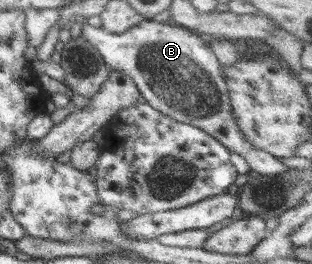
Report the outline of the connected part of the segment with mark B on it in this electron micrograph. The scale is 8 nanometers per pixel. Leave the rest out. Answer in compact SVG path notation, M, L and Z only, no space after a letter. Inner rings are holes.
M151 19L142 20L121 33L111 33L101 26L94 28L94 26L84 23L81 26L81 35L92 47L96 48L110 71L128 76L136 84L136 88L142 94L142 102L156 109L160 114L172 118L172 120L191 124L202 129L208 136L214 137L214 140L217 140L228 150L228 153L238 154L246 161L246 165L250 167L250 175L279 176L279 174L290 170L272 155L254 148L254 145L250 144L242 135L242 131L238 130L238 123L236 123L232 109L230 109L226 83L220 76L219 62L203 36L196 35L182 26L170 26Z

